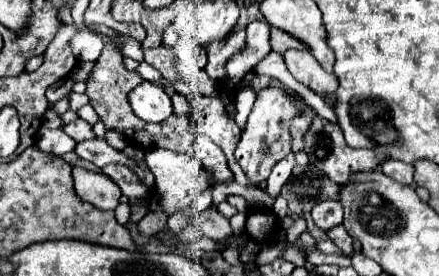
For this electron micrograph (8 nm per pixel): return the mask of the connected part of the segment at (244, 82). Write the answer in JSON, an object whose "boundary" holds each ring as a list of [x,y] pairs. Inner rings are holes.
{"boundary":[[[253,21],[247,25],[245,31],[247,31],[247,41],[245,41],[247,45],[225,63],[227,77],[219,81],[219,89],[223,89],[225,93],[237,93],[251,87],[255,89],[255,93],[259,93],[261,89],[267,87],[281,87],[277,79],[257,73],[257,63],[265,59],[271,51],[269,23]]]}

